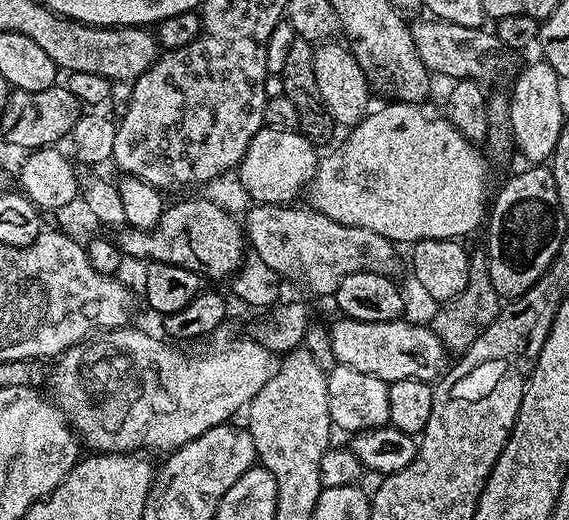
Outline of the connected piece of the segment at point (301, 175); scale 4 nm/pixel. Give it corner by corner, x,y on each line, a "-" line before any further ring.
264,126
257,134
253,134
253,142
249,142
249,150
245,150
245,158
239,164
240,186
252,196
255,204
290,205
298,201
295,199
298,196
300,199
301,193
311,183
320,162
311,144
314,143
302,131
286,132

